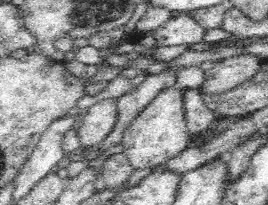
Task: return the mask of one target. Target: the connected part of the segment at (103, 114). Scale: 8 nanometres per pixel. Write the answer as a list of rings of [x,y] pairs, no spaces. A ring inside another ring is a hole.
[[[118,99],[98,100],[83,115],[82,125],[77,129],[81,150],[100,144],[110,134],[118,120]]]

